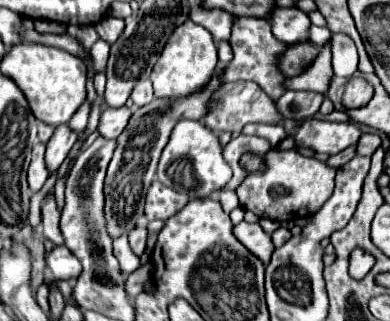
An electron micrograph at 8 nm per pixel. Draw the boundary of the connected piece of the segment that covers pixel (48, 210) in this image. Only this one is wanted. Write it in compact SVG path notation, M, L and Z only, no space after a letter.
M48 194L46 200L44 200L44 206L42 206L42 224L44 224L44 236L50 242L54 242L56 246L64 244L64 238L60 236L60 212L56 208L56 202L54 202L52 194Z

